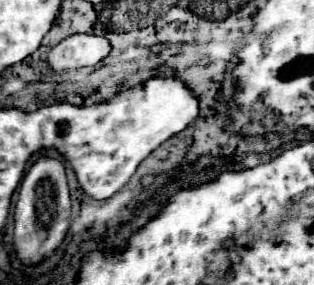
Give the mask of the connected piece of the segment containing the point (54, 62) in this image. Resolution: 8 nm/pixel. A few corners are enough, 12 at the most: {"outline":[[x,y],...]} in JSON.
{"outline":[[70,35],[46,53],[46,71],[98,65],[110,43]]}

